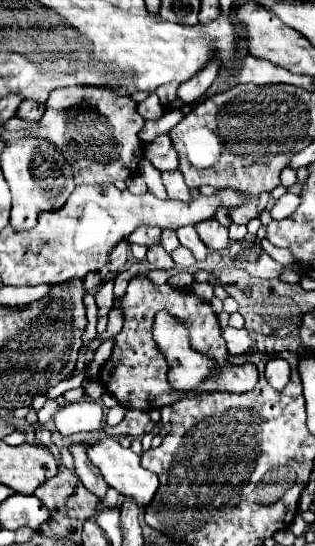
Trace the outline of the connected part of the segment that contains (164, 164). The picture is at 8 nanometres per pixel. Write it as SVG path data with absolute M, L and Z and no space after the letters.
M164 134L164 136L158 136L154 142L150 142L146 148L144 148L144 156L152 162L154 168L162 168L160 172L166 172L166 170L176 170L178 168L178 156L176 156L176 150L172 148L172 142L170 138Z

